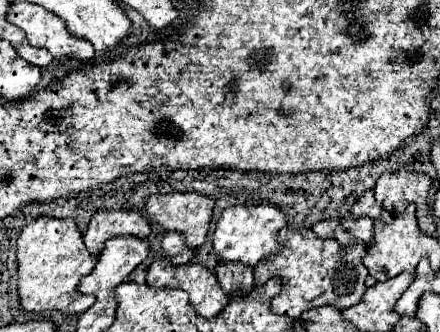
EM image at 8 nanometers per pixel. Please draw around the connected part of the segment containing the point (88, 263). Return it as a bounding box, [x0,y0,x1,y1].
[17,216,97,314]

